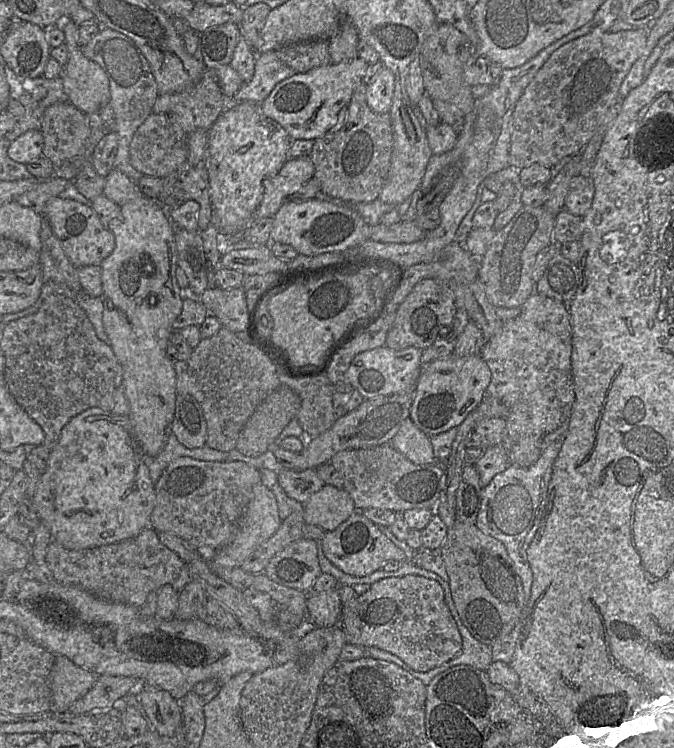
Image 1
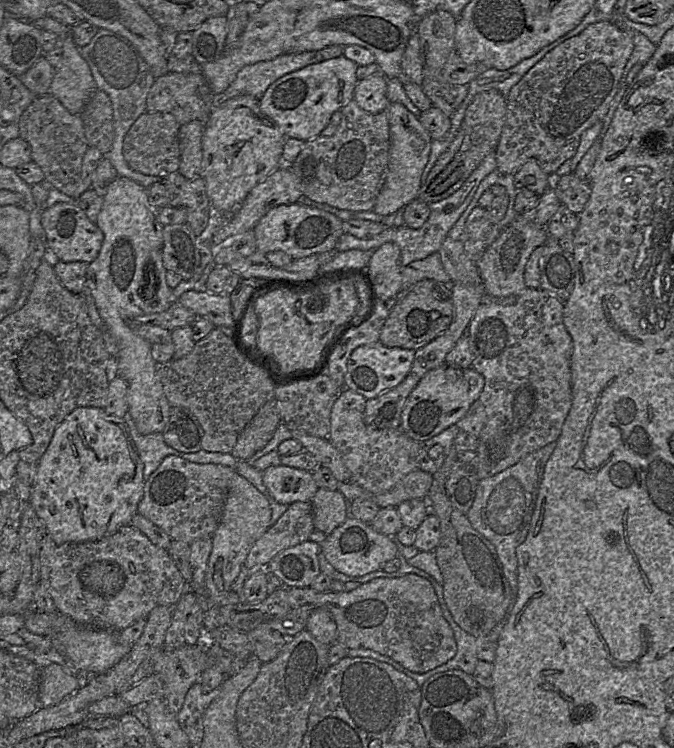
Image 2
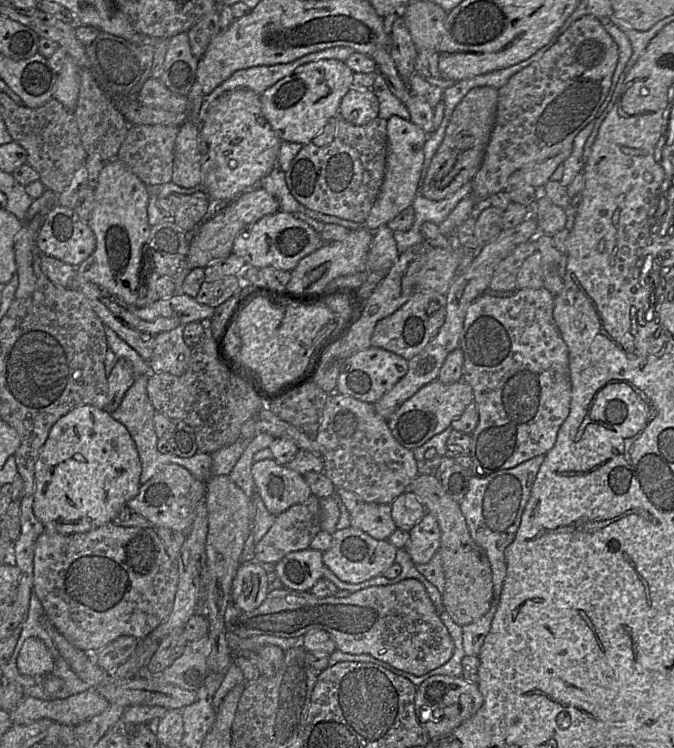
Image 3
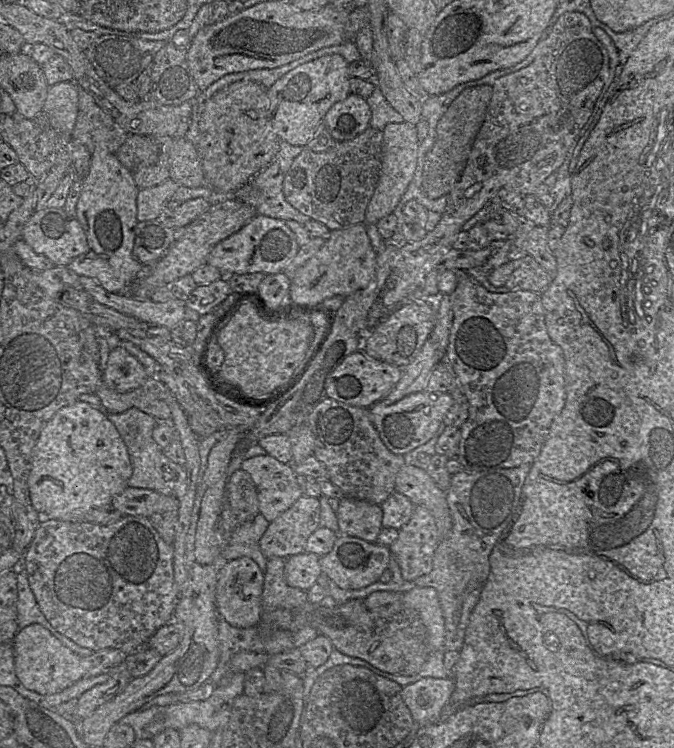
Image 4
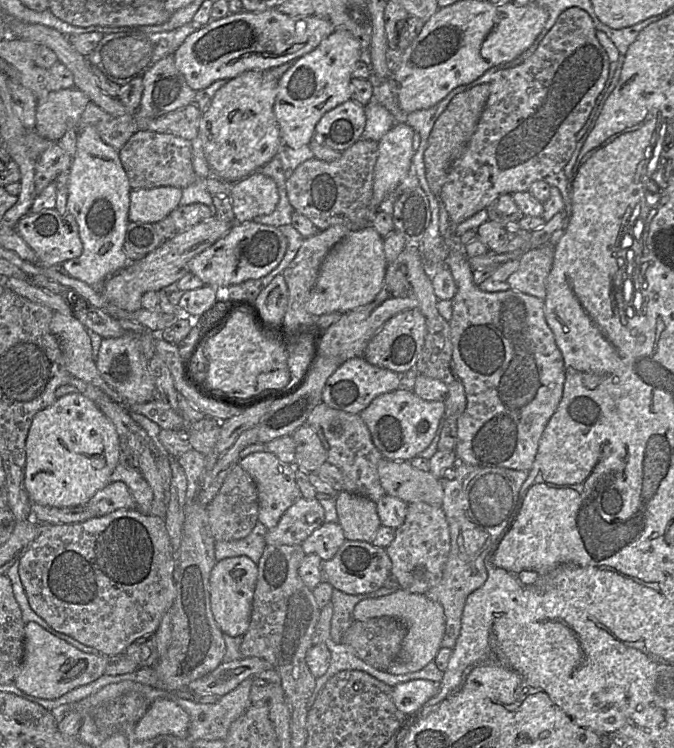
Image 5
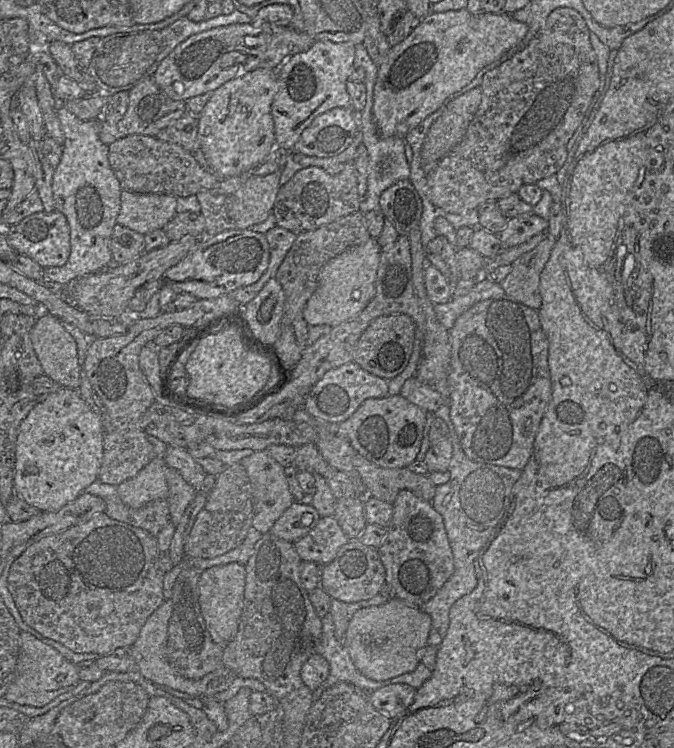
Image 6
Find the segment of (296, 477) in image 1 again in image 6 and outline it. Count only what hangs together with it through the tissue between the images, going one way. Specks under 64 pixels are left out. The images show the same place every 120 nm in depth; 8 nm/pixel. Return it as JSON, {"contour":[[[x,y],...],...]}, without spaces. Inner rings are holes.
{"contour":[[[267,451],[254,452],[243,458],[240,462],[246,470],[254,498],[254,516],[252,527],[260,533],[269,533],[275,522],[295,502],[295,498],[289,490],[285,476],[285,467],[270,456]]]}

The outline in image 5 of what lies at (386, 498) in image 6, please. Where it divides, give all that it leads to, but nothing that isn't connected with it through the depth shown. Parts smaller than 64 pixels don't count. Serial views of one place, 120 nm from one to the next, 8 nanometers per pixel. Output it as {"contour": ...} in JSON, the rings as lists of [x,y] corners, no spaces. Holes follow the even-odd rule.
{"contour":[[[382,459],[378,474],[386,495],[399,498],[407,504],[425,502],[441,507],[444,495],[442,479],[439,480],[430,471],[419,470],[410,461]]]}

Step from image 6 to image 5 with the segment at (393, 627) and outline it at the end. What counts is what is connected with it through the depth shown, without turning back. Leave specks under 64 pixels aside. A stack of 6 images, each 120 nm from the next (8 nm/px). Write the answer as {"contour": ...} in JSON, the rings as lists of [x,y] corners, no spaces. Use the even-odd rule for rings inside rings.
{"contour":[[[403,589],[380,598],[360,601],[353,611],[354,621],[366,621],[372,618],[391,617],[401,621],[406,627],[406,635],[400,653],[387,668],[387,672],[403,675],[416,672],[434,661],[445,633],[445,615],[443,607],[428,599],[424,594],[411,593]]]}

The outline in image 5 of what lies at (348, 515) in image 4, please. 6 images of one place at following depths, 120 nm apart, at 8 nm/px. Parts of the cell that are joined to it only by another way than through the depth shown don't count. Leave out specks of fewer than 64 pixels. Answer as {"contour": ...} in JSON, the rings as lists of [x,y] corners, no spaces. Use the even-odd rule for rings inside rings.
{"contour":[[[342,491],[336,496],[336,509],[346,540],[372,542],[381,526],[375,502]]]}

